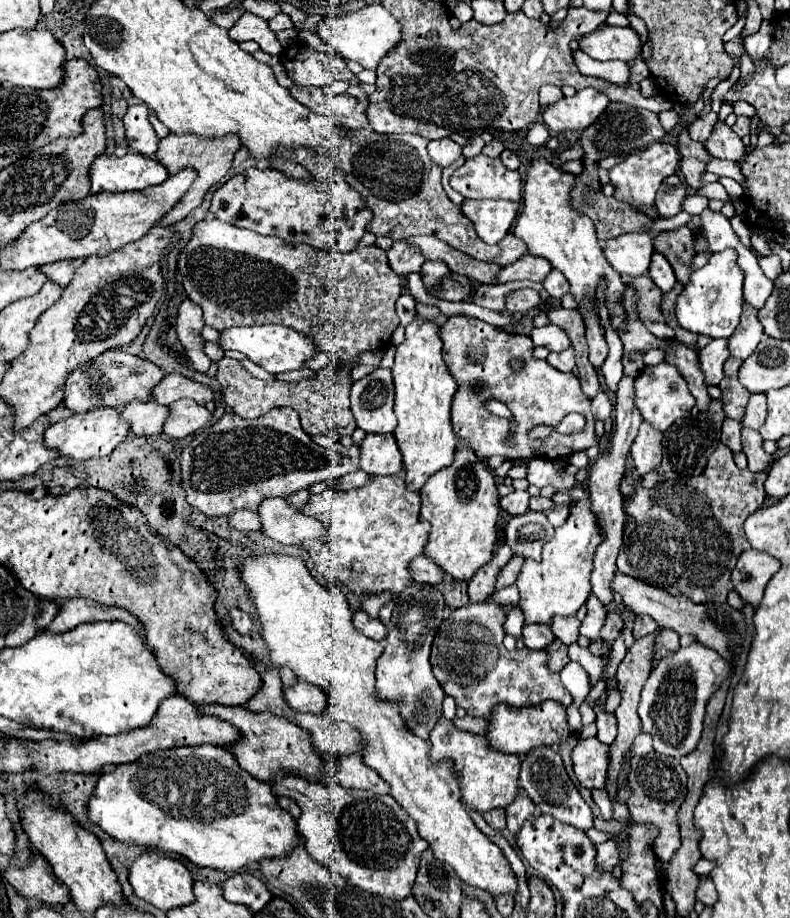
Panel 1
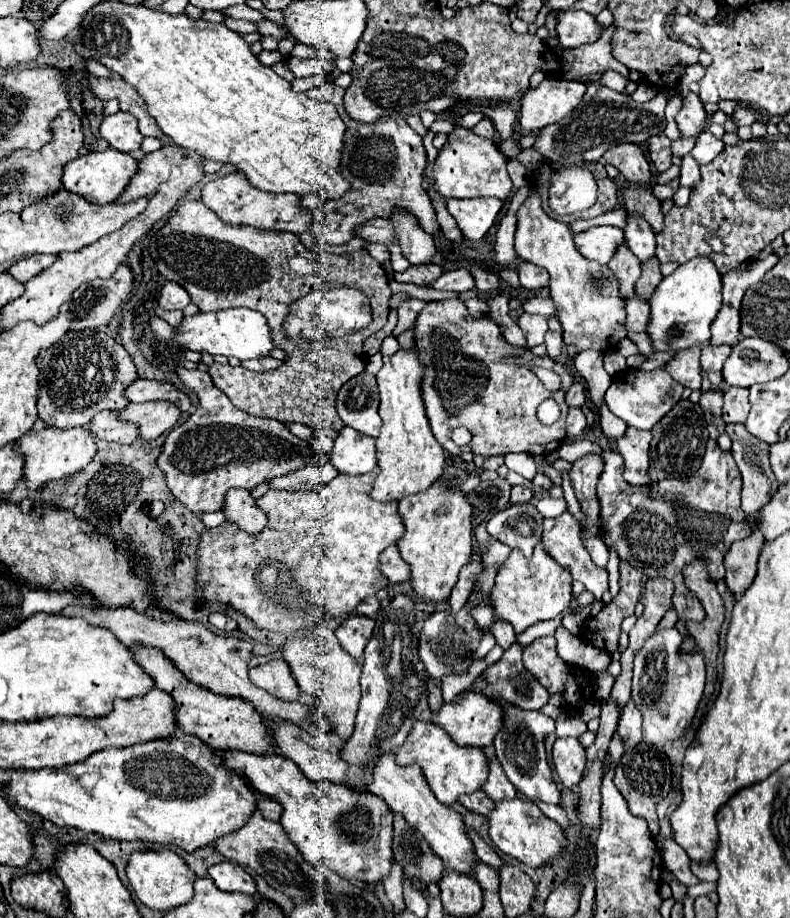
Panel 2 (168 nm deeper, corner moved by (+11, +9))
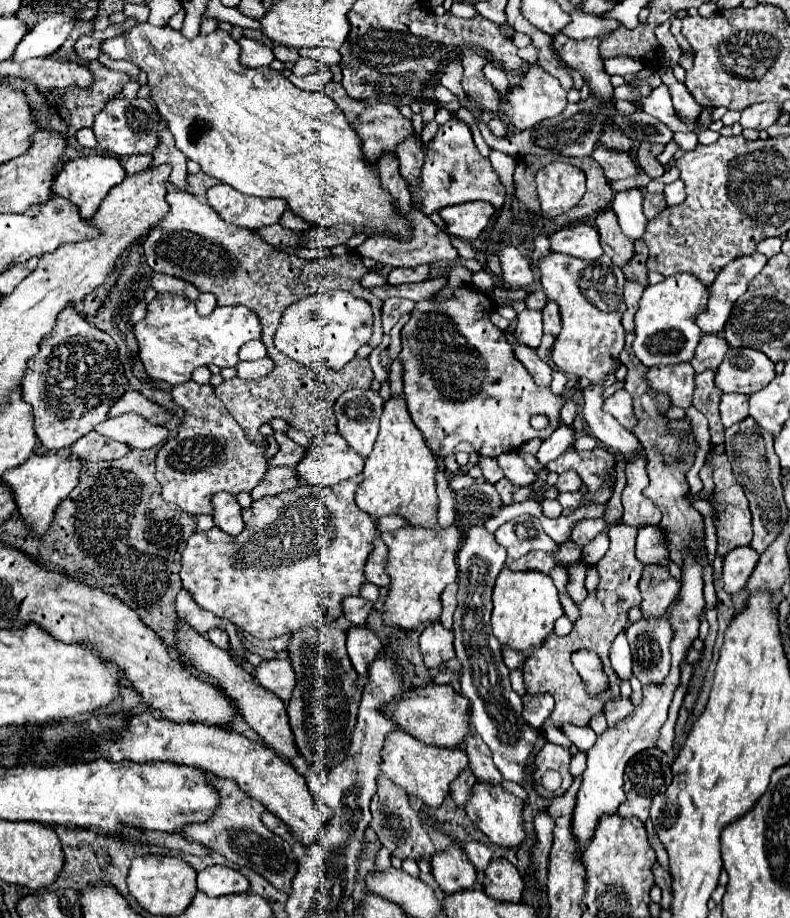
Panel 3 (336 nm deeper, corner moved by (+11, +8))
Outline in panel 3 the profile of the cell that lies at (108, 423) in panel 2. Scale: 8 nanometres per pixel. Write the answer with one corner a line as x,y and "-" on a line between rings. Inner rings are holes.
96,430
82,436
74,446
70,446
70,450
76,456
80,456
84,460
92,460
92,462
116,460
130,452
130,448
126,444
120,444
118,440
108,440
108,436
100,436

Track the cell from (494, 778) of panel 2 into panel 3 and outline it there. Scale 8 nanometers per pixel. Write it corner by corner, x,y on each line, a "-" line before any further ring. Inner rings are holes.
470,734
466,738
466,754
470,758
470,770
478,782
488,782
488,784
496,784
496,786
502,784
500,770
492,762
492,752
484,744
484,740
480,740
480,736

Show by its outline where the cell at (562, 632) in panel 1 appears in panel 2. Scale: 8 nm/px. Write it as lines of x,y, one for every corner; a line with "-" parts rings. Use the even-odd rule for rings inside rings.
558,627
556,631
558,639
558,655
572,667
588,669
588,671
602,671
610,665
612,657
604,651
598,651
592,645
584,645
584,641
576,635
572,635
568,629

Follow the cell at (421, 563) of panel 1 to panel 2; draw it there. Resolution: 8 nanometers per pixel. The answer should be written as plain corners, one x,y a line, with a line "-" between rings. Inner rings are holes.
390,545
390,547
386,547
382,551
382,555
380,555
380,571
382,571
382,575
386,575
386,579
390,583
408,581
408,563
404,563
400,559
398,547

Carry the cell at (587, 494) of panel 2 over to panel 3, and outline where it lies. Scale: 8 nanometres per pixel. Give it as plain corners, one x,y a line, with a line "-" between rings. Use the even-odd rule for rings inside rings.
568,470
568,472
560,474
560,478
556,482
556,488
558,488
558,492
576,492
576,490
580,490
582,484
584,482
580,480
580,476
576,476
576,472

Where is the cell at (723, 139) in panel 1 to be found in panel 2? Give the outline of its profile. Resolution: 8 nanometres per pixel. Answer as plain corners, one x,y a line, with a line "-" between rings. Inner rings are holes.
690,91
686,97
682,97
682,109
676,115
676,123
684,137
700,135
706,129
706,111
696,93

